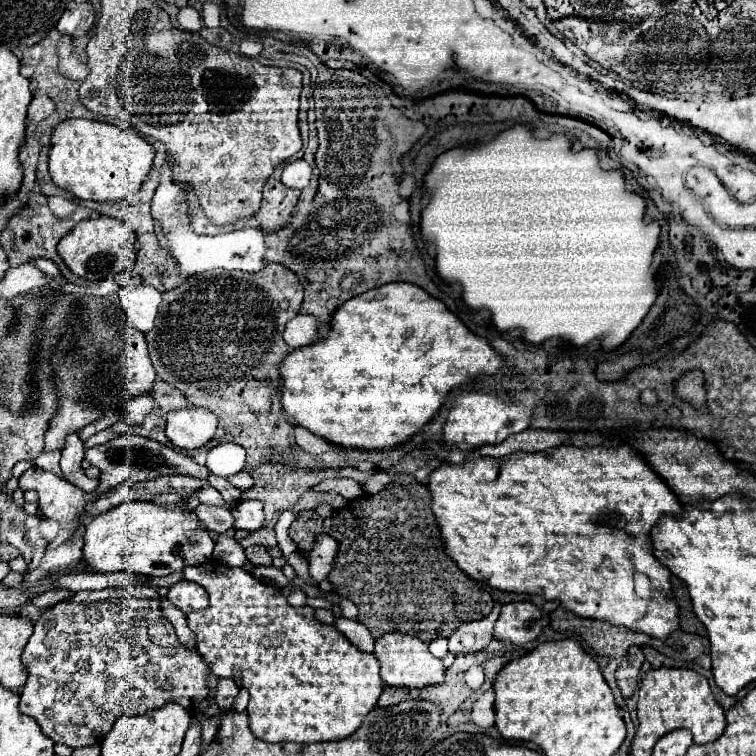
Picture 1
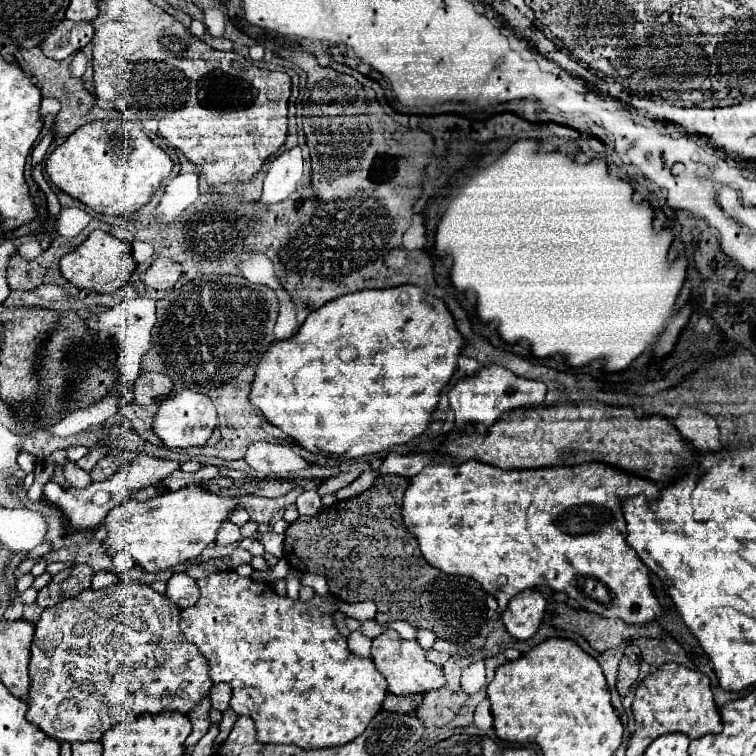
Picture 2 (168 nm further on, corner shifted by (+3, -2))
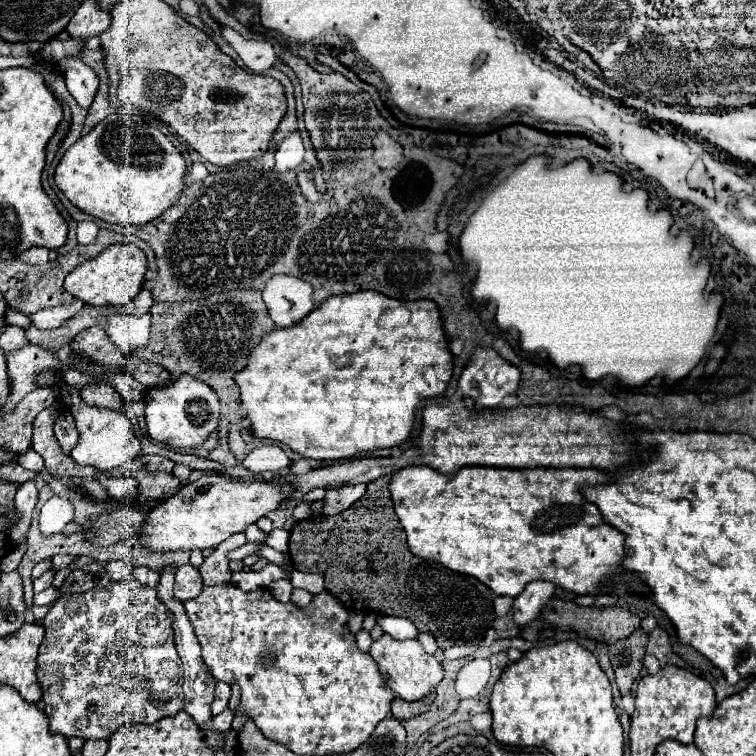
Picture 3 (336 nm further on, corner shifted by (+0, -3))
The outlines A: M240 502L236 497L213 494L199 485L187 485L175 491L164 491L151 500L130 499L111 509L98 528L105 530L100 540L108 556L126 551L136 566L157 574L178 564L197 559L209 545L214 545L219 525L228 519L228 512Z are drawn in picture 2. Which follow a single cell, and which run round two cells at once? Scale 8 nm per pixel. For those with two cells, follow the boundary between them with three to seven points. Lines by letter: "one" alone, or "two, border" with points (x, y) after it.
A: one

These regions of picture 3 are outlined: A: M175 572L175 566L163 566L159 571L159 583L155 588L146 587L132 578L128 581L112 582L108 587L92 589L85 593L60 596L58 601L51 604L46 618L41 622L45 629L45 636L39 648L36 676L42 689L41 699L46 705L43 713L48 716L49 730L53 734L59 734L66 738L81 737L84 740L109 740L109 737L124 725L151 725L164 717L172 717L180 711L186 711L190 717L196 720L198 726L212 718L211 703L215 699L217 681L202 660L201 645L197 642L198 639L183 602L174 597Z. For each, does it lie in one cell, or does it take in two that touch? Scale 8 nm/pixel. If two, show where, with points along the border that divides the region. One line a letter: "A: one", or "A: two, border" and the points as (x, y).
A: two, border (155, 588), (157, 598), (172, 618), (173, 641), (182, 668), (183, 710)

